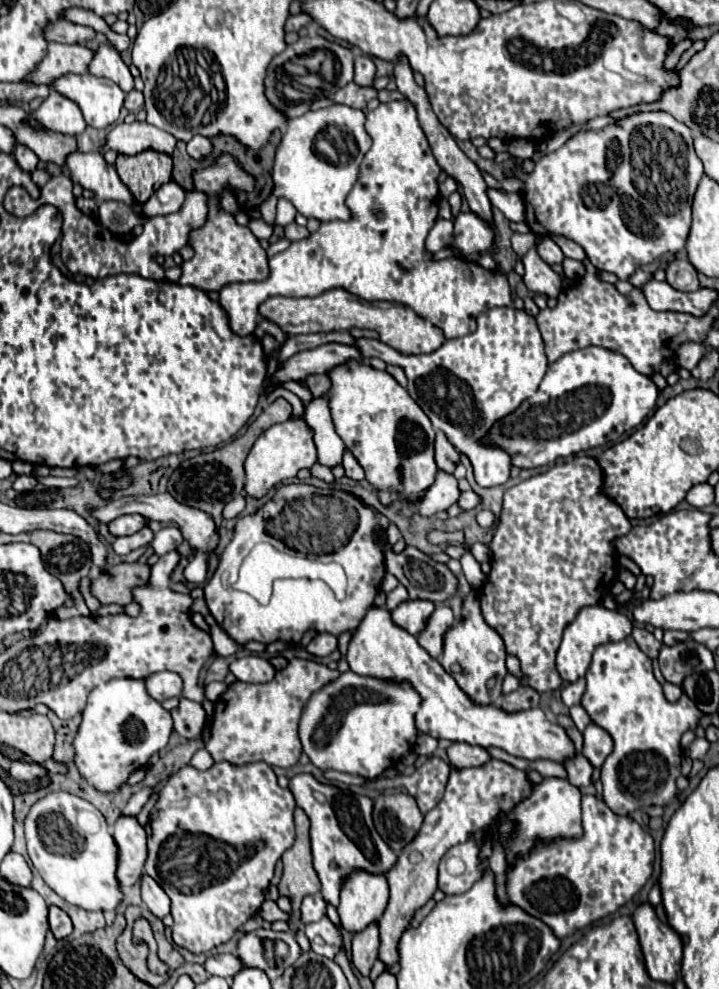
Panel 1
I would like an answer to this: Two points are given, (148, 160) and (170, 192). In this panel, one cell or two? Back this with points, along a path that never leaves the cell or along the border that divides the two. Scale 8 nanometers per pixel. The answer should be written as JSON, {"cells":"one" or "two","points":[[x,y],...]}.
{"cells":"two","points":[[136,202],[140,204],[146,203],[161,185],[172,180]]}

